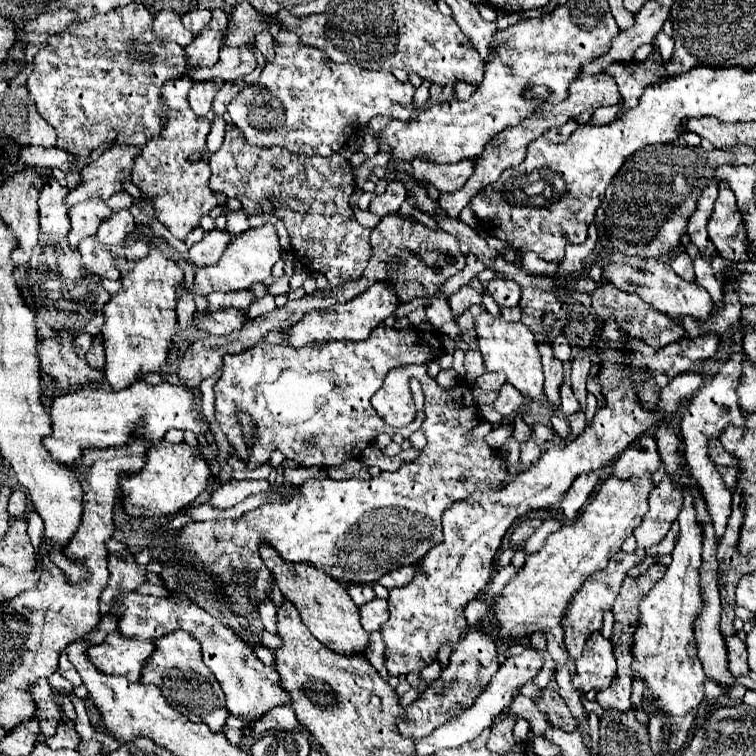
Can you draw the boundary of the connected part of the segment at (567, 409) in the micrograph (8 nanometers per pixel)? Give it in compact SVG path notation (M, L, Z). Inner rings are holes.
M568 383L560 385L560 401L562 401L564 415L572 415L572 413L576 413L580 409L580 405L578 405L578 401L576 401L576 397L574 397L574 393L572 393Z

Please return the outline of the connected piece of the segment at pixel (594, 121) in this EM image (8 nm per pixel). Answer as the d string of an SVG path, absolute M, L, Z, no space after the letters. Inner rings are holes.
M618 105L612 107L600 107L592 113L592 117L588 119L586 125L602 125L602 123L612 123L612 119L618 117Z

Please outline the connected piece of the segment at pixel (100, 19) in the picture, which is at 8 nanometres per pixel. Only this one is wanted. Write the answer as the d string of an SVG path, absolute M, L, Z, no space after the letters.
M128 3L126 7L116 7L104 15L96 15L90 21L68 25L66 31L50 35L48 45L36 53L26 87L38 113L56 129L56 145L60 149L88 157L88 153L104 141L140 147L146 139L160 133L164 115L164 105L158 101L160 87L166 79L182 75L186 63L180 45L172 41L160 43L160 39L152 35L152 17L154 15L142 3Z

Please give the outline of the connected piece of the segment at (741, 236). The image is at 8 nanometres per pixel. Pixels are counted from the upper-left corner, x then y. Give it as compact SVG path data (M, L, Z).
M726 183L720 185L718 199L708 219L708 235L720 257L730 261L744 261L746 255L746 233L740 219L736 199Z

